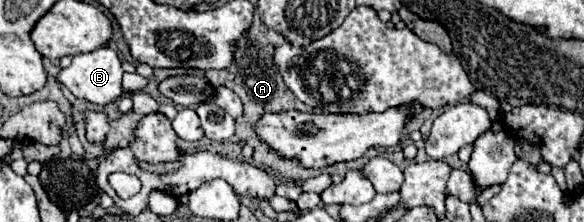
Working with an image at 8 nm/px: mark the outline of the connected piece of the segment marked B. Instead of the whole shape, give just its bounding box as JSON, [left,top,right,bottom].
[59,46,125,106]

